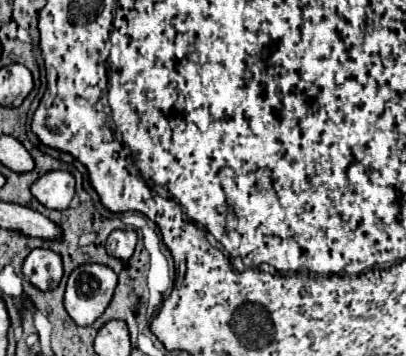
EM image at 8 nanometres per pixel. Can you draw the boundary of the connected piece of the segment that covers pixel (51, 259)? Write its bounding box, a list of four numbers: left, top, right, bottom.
[22,249,62,291]

